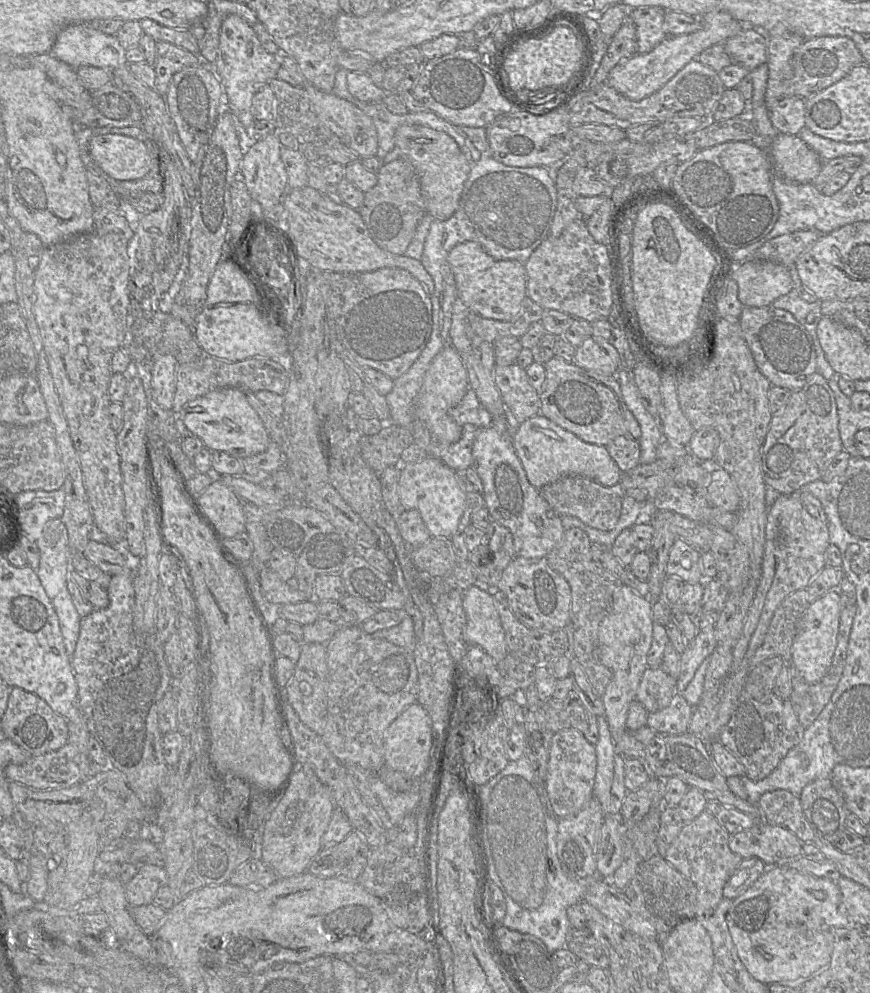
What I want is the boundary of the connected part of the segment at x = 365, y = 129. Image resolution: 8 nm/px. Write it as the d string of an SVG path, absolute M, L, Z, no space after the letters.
M308 83L303 86L303 89L318 119L347 147L361 158L376 156L378 149L377 132L370 117L353 103L333 93L322 92Z

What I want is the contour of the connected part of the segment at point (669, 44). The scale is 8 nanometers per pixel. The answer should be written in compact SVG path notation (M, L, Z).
M725 11L709 12L700 18L702 25L697 31L685 35L668 36L652 51L646 54L636 54L627 60L621 61L610 71L605 84L630 100L642 100L661 89L684 66L697 59L706 49L723 44L744 28L753 26L737 21Z

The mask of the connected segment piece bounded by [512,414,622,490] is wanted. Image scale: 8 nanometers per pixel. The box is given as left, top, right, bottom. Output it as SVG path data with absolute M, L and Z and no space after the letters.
M540 414L516 427L512 443L528 481L538 490L566 476L586 477L605 487L618 484L622 477L606 446L586 443Z

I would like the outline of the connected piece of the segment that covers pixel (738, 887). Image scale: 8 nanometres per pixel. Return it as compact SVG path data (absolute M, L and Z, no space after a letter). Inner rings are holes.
M743 859L727 878L723 888L724 899L735 899L743 894L767 869L761 859Z

